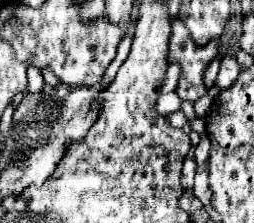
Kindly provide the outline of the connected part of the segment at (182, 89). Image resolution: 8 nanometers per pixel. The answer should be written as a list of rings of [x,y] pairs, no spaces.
[[[180,20],[172,22],[172,34],[170,34],[170,52],[168,62],[178,62],[182,66],[182,76],[176,88],[176,94],[182,100],[198,100],[206,94],[206,86],[202,82],[202,74],[206,66],[218,56],[220,40],[210,40],[204,48],[196,48],[192,44],[188,30]]]

